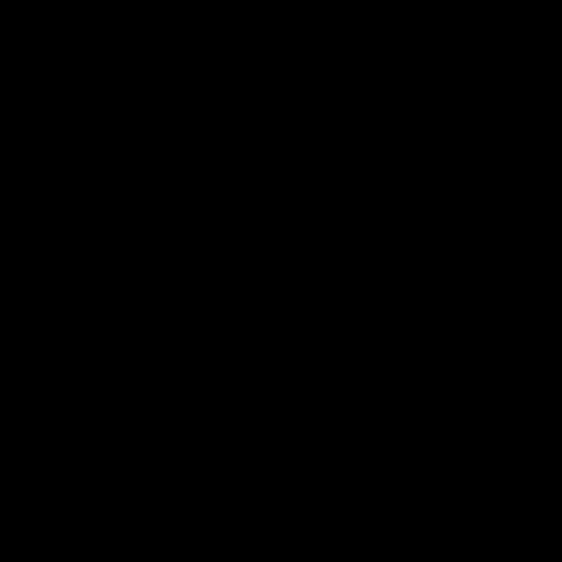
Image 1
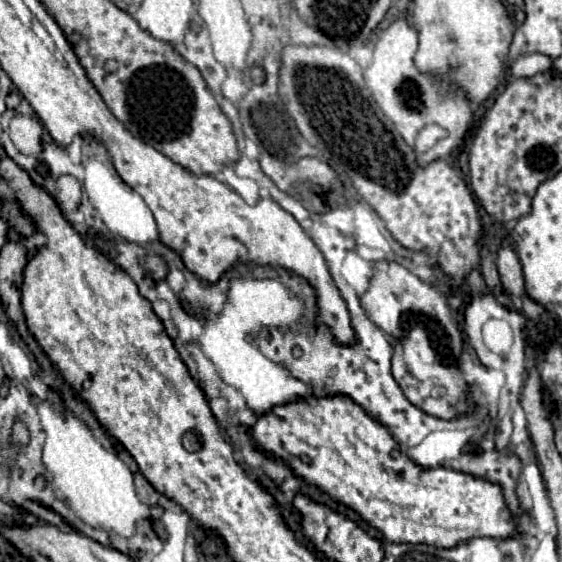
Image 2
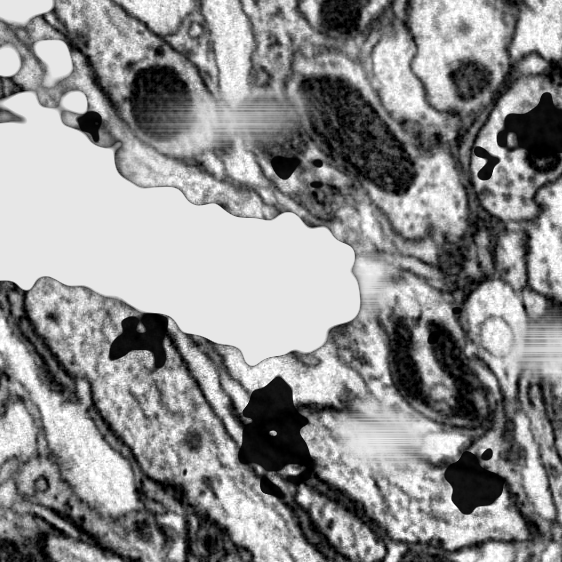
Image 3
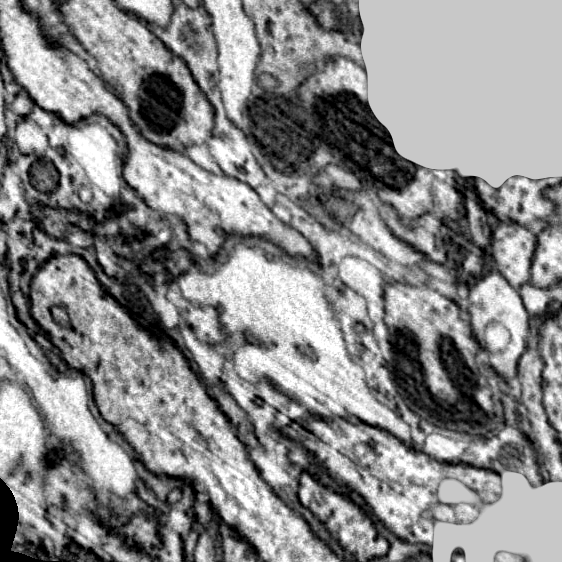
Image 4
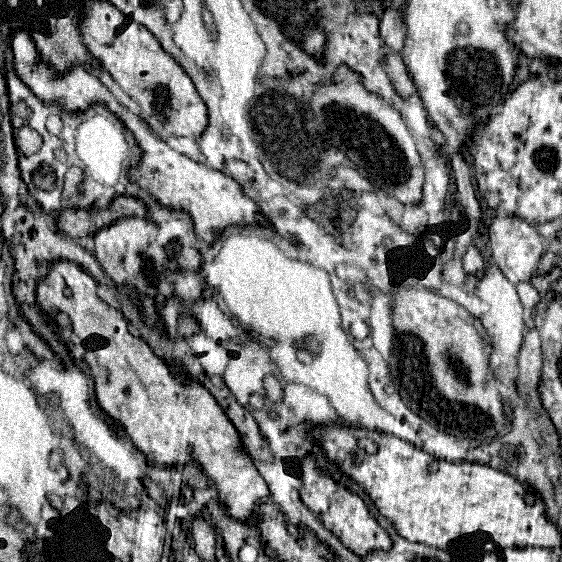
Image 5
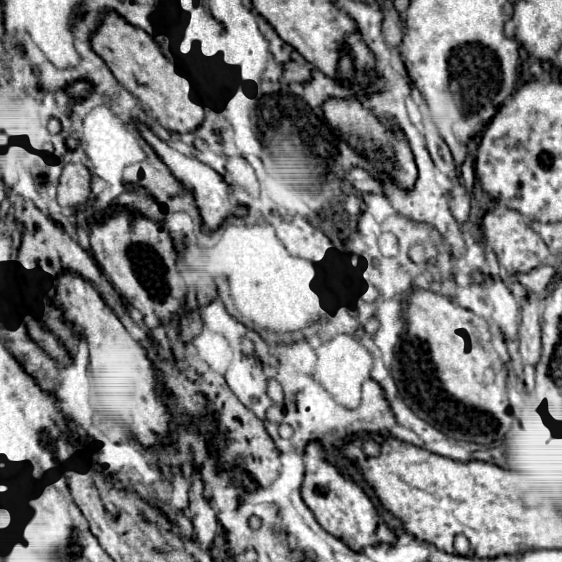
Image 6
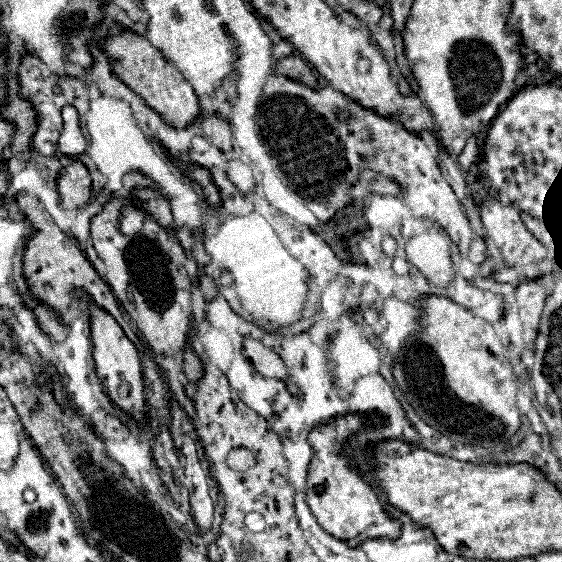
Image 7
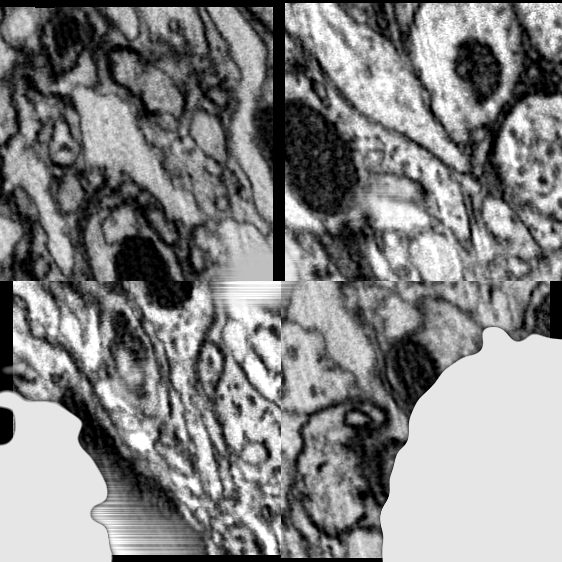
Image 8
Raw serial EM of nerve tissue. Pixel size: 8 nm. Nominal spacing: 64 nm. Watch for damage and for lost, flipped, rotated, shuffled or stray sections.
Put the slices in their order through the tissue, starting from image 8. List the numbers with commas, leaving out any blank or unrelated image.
8, 7, 6, 5, 4, 3, 2

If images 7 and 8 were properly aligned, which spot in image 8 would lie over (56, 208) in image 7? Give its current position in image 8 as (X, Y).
(48, 214)

